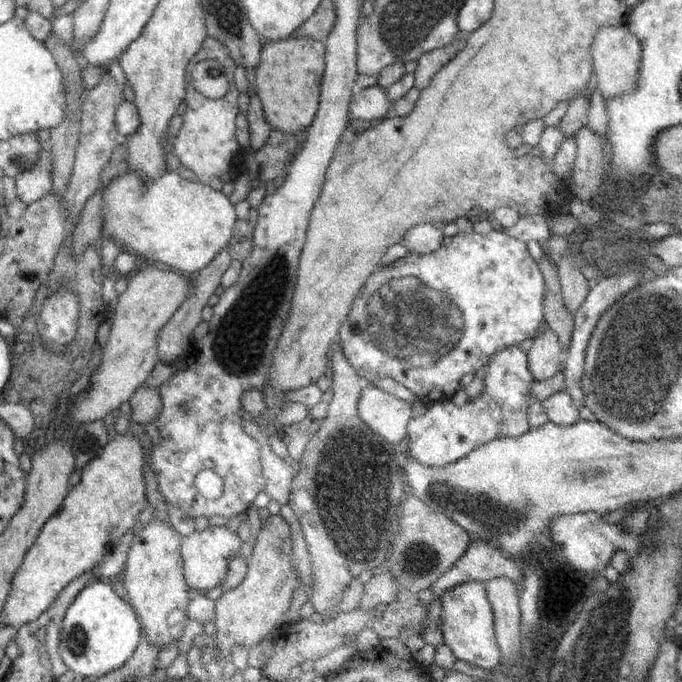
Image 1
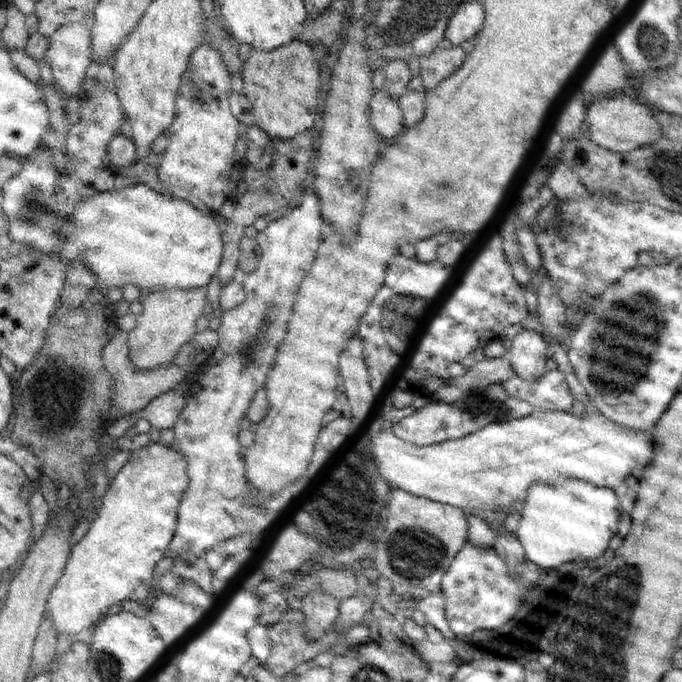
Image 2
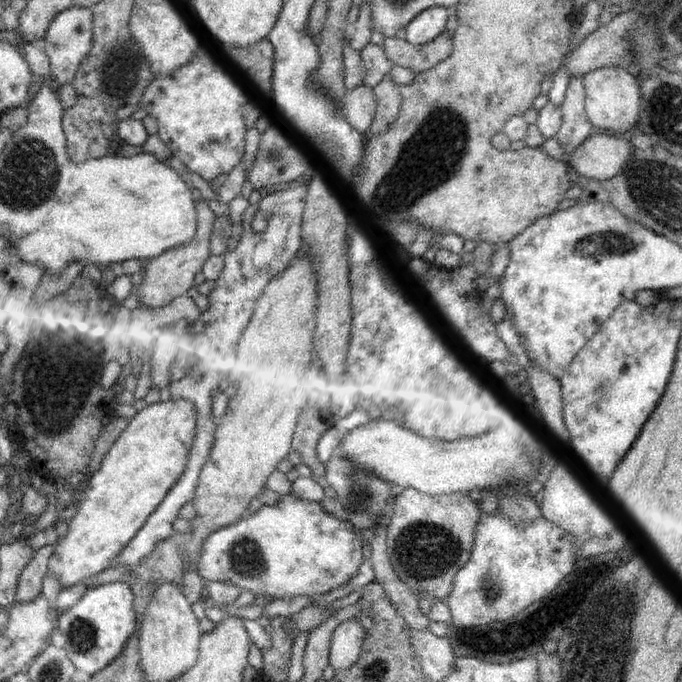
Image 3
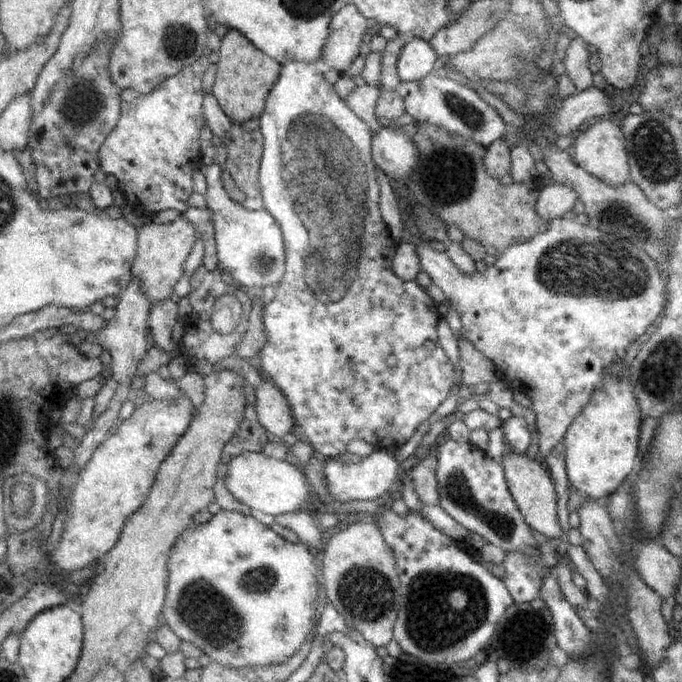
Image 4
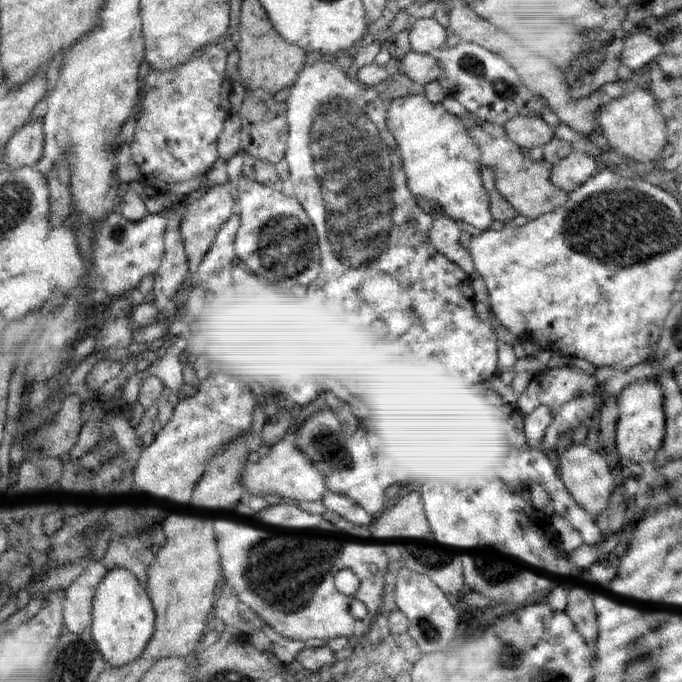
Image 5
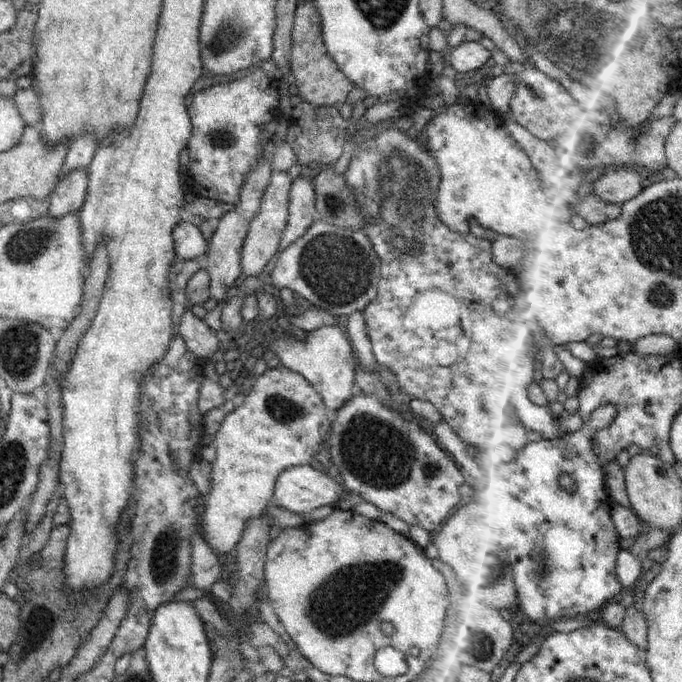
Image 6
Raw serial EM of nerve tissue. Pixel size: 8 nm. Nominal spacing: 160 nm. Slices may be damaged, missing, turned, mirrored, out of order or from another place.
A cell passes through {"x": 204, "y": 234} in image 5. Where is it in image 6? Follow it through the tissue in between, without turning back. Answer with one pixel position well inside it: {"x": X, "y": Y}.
{"x": 262, "y": 241}

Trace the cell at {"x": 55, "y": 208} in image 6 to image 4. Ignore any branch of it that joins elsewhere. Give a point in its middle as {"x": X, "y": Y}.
{"x": 13, "y": 132}

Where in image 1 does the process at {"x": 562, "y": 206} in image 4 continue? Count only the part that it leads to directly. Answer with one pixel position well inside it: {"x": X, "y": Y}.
{"x": 680, "y": 153}

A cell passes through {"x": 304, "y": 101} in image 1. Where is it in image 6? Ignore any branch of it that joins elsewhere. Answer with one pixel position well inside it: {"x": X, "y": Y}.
{"x": 320, "y": 81}

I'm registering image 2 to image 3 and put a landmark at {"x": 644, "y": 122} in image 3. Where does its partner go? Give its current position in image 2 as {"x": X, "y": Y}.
{"x": 638, "y": 92}

